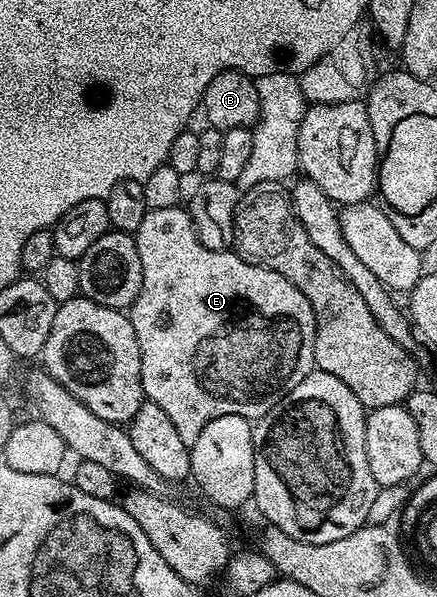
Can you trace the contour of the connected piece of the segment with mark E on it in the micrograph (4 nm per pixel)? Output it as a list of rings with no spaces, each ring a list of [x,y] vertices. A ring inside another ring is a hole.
[[[181,205],[147,210],[133,236],[136,252],[140,252],[142,291],[129,308],[128,326],[134,331],[138,353],[142,356],[142,393],[149,401],[164,408],[164,412],[168,412],[168,420],[172,420],[172,425],[180,434],[180,440],[186,446],[193,446],[196,436],[204,432],[204,424],[216,420],[216,416],[244,416],[251,420],[262,418],[280,401],[289,387],[300,384],[300,380],[304,380],[304,376],[308,376],[311,370],[315,369],[314,309],[308,296],[304,296],[304,292],[300,292],[300,288],[296,288],[296,284],[292,284],[292,280],[288,280],[285,274],[247,262],[233,249],[208,248],[196,236],[196,228],[190,219],[189,209]]]

